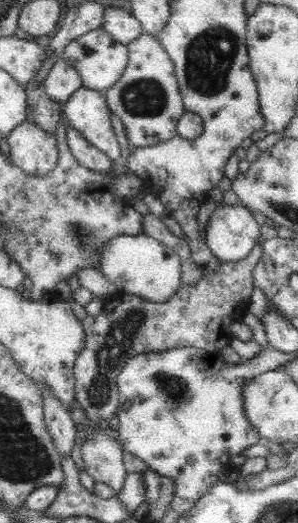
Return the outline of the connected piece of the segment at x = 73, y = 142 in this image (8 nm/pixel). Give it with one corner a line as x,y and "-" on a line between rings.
72,126
66,128
66,139
68,139
68,147
70,152
76,157
76,160
82,166
88,167
98,174
112,173
112,159
95,146
92,146
78,130
74,130

